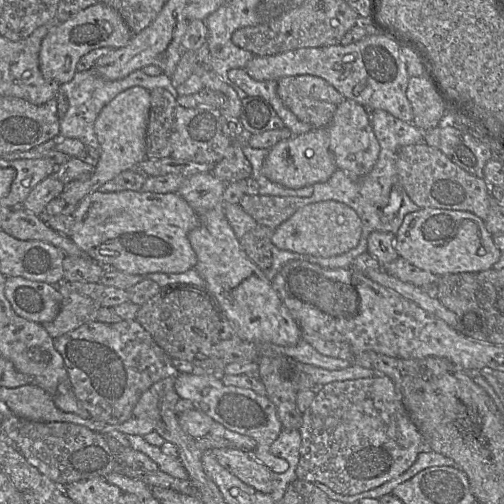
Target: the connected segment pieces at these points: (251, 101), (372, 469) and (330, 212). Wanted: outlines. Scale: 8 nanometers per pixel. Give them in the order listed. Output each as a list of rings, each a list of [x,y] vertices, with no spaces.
[[[247,96],[241,100],[239,121],[245,135],[263,133],[285,127],[272,106],[258,96]]]
[[[380,376],[335,381],[315,391],[311,405],[301,415],[297,479],[310,483],[319,482],[338,494],[352,496],[399,477],[414,464],[420,453],[423,437],[411,421],[391,378]]]
[[[326,200],[299,208],[289,219],[275,228],[271,242],[281,250],[301,255],[331,257],[355,248],[361,234],[362,223],[354,209],[339,201]]]

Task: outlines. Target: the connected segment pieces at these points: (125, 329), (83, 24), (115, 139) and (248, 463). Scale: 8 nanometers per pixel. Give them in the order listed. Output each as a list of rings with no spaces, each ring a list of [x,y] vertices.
[[[136,319],[113,323],[95,320],[54,338],[53,341],[64,359],[68,379],[79,404],[89,412],[90,418],[108,425],[117,426],[131,418],[133,408],[142,393],[157,381],[178,373],[171,363],[171,357]]]
[[[96,3],[78,12],[64,22],[58,22],[46,35],[39,52],[39,68],[43,77],[58,84],[69,82],[74,77],[79,59],[90,51],[109,47],[121,48],[128,44],[133,33],[121,15],[113,8]]]
[[[134,86],[119,93],[99,112],[94,130],[100,144],[99,160],[94,166],[90,177],[84,181],[73,180],[67,183],[60,196],[72,203],[78,203],[86,195],[99,189],[101,185],[109,181],[119,173],[136,169],[139,162],[146,158],[146,127],[150,112],[150,91],[141,86]]]
[[[236,448],[213,449],[212,453],[222,467],[256,491],[269,494],[275,490],[273,471],[256,460],[252,453]]]

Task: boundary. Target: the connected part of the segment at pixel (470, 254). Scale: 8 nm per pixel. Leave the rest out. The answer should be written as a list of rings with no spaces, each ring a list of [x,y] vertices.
[[[420,208],[406,214],[395,235],[394,248],[400,257],[436,275],[488,270],[501,257],[484,220],[469,211],[442,208]]]

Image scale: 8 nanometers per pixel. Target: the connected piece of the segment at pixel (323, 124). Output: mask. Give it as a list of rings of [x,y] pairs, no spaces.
[[[282,77],[277,80],[277,95],[284,106],[313,129],[327,128],[337,105],[301,95],[293,84],[293,78]]]

